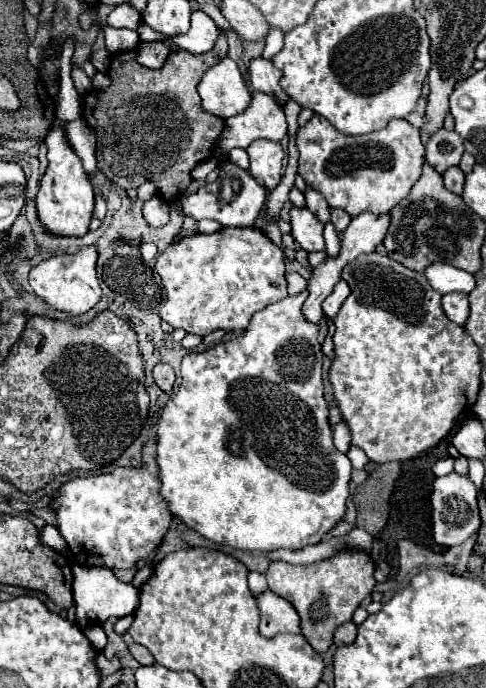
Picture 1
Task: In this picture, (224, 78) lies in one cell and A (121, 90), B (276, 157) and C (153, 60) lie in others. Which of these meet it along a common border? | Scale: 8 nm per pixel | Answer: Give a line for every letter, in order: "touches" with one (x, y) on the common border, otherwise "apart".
A: touches (200, 96)
B: apart
C: apart

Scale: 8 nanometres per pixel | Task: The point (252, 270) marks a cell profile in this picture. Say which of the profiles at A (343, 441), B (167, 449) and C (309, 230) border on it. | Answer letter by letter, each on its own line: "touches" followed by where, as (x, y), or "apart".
A: apart
B: touches (263, 308)
C: apart

